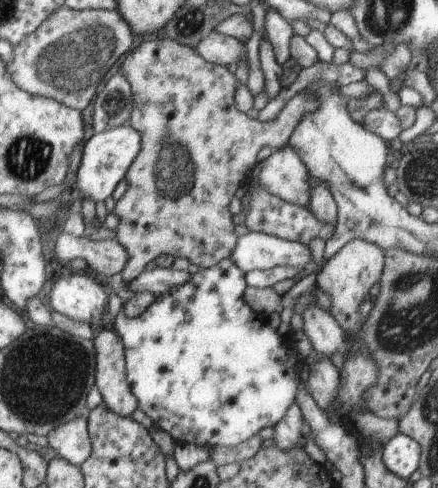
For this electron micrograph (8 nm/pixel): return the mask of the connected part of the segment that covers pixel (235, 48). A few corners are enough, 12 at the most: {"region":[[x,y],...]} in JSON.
{"region":[[213,31],[192,50],[208,63],[234,69],[244,45]]}

